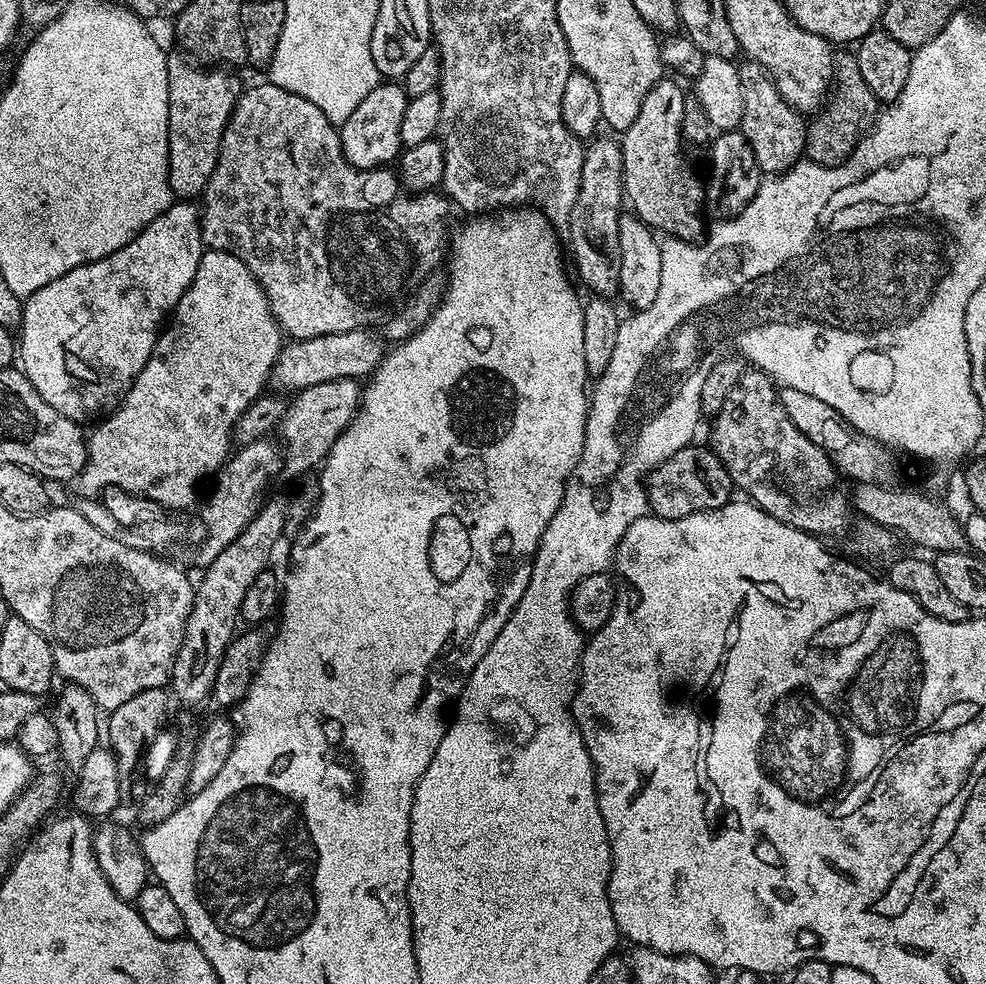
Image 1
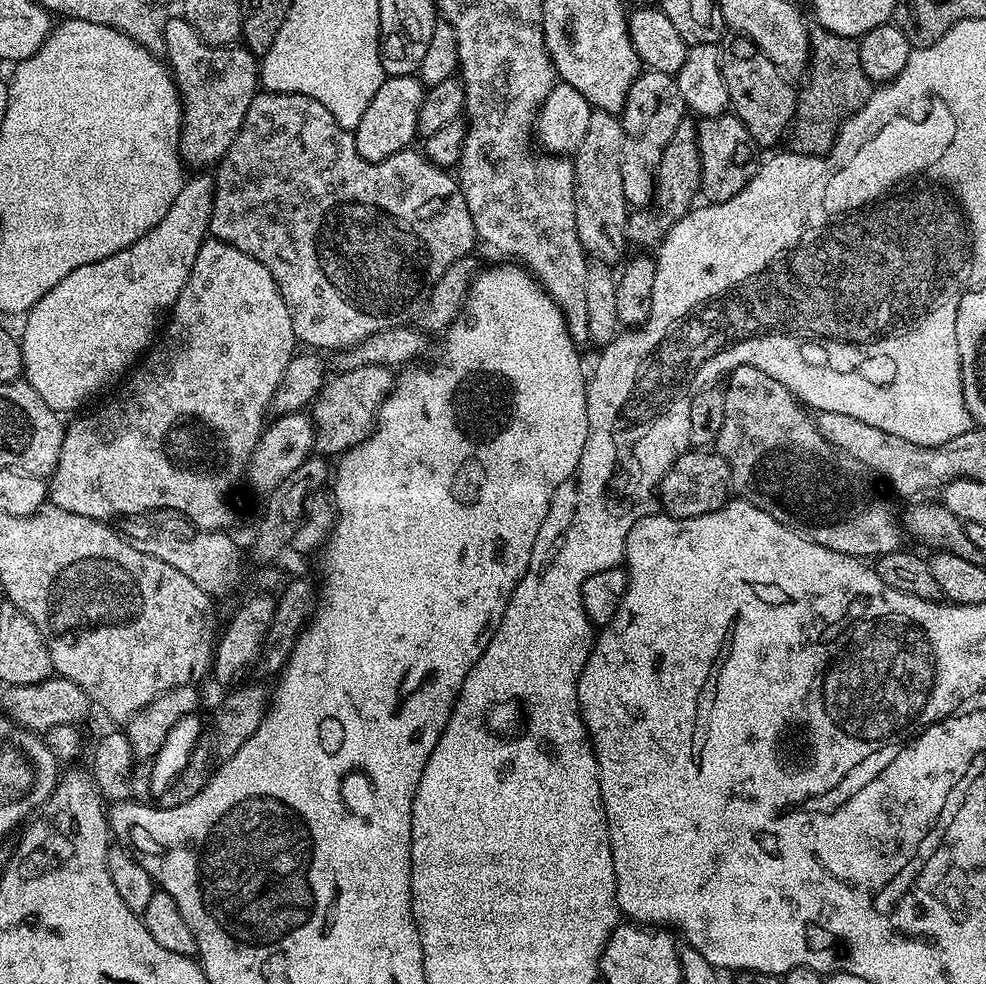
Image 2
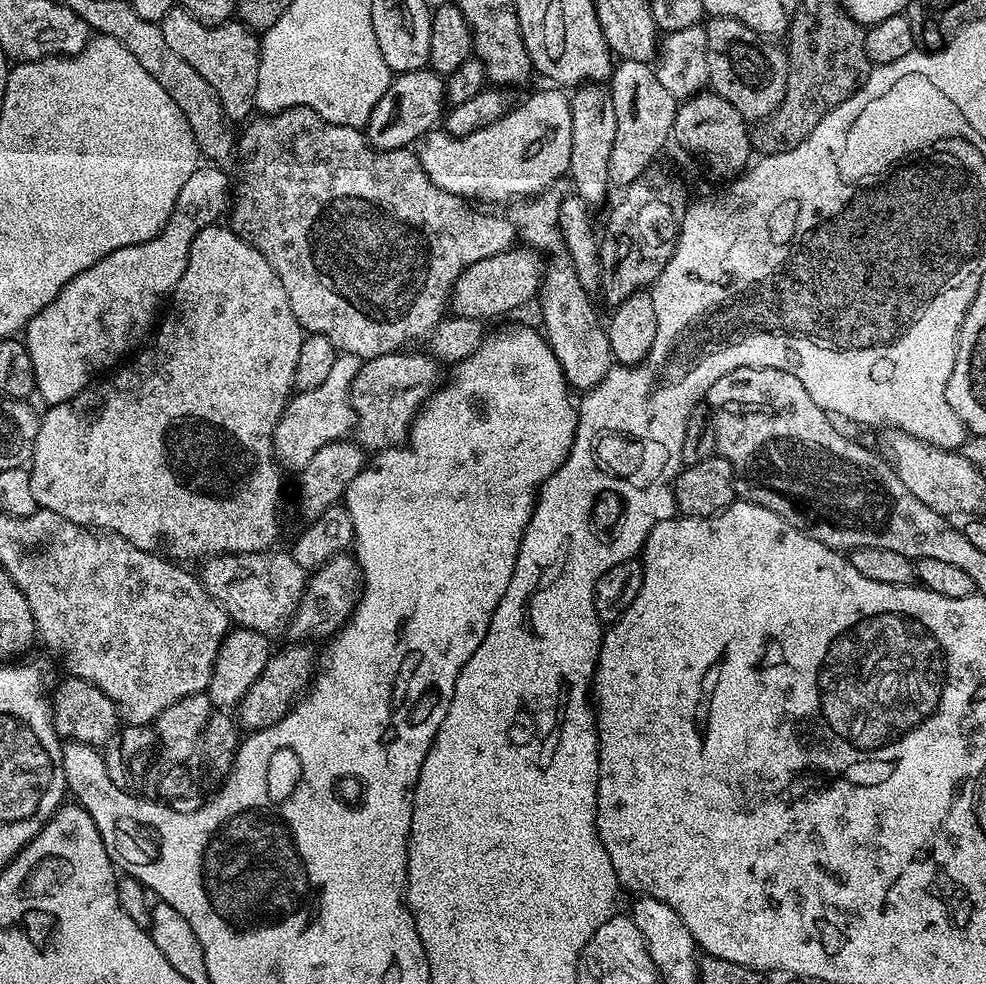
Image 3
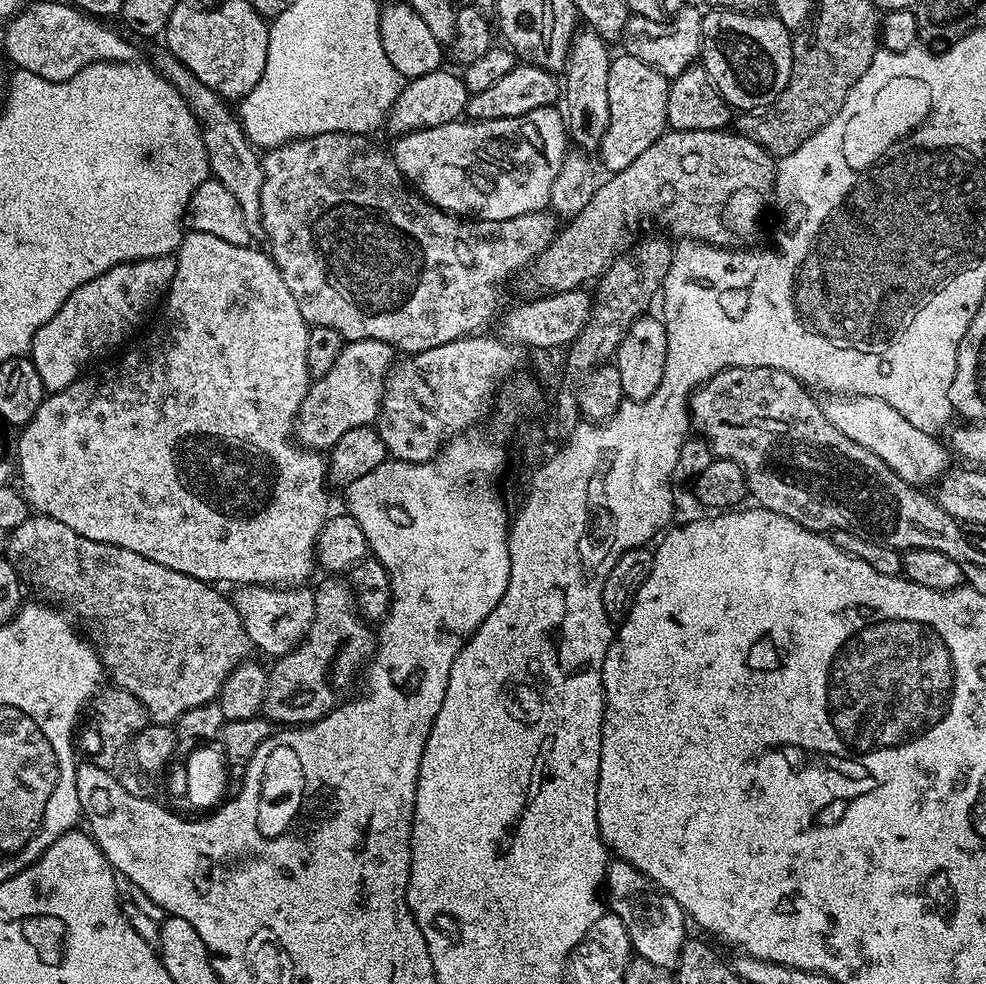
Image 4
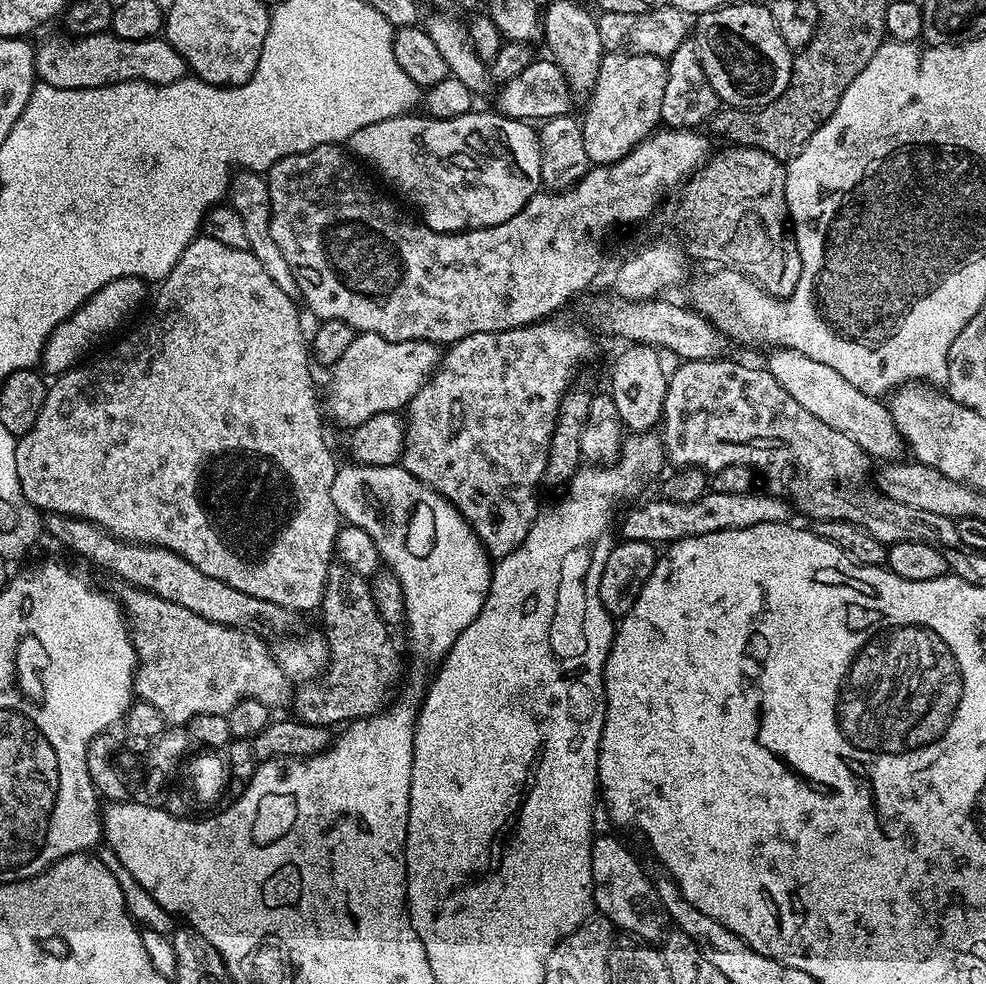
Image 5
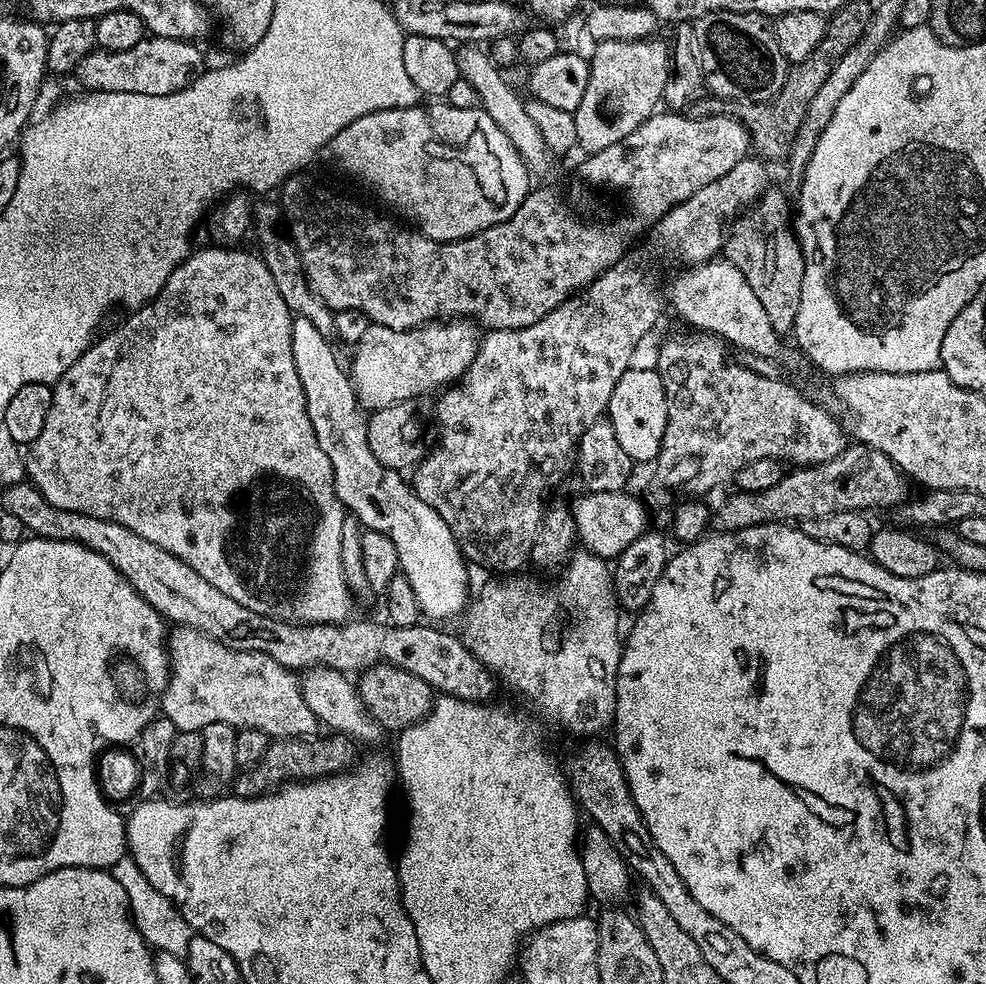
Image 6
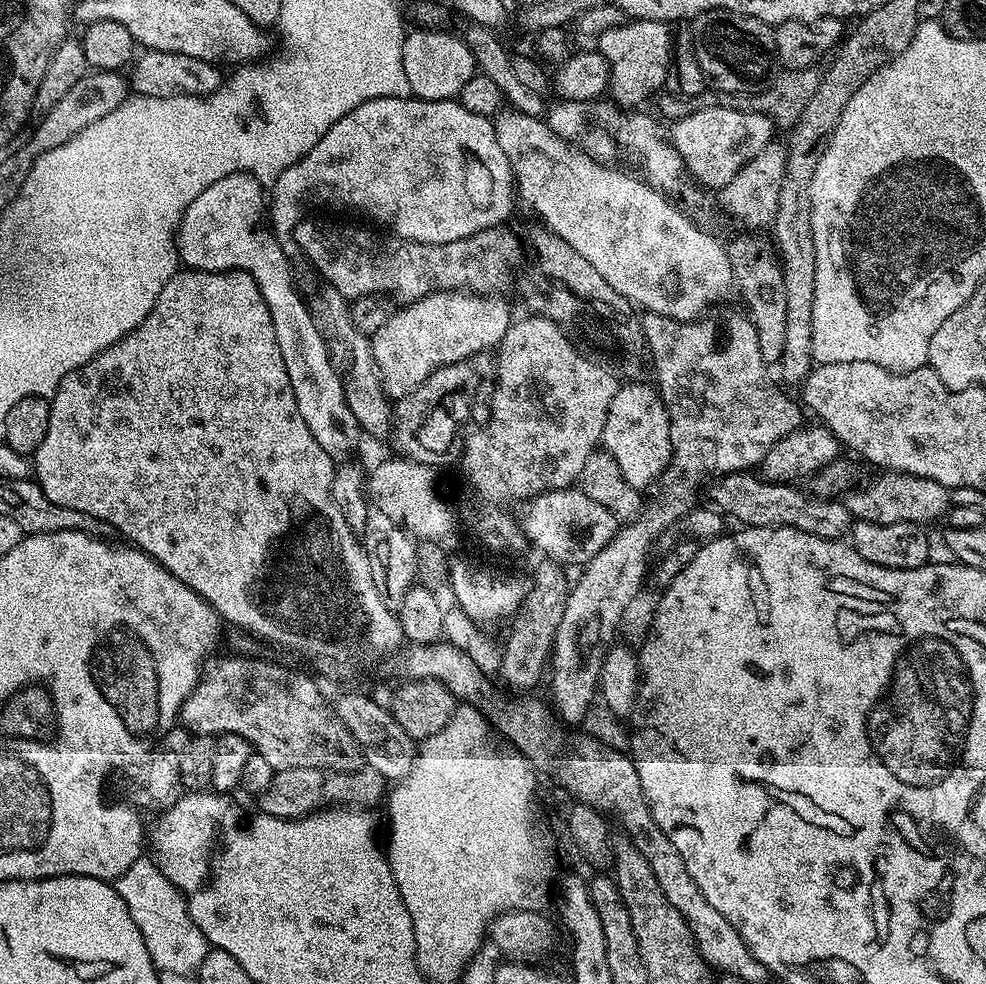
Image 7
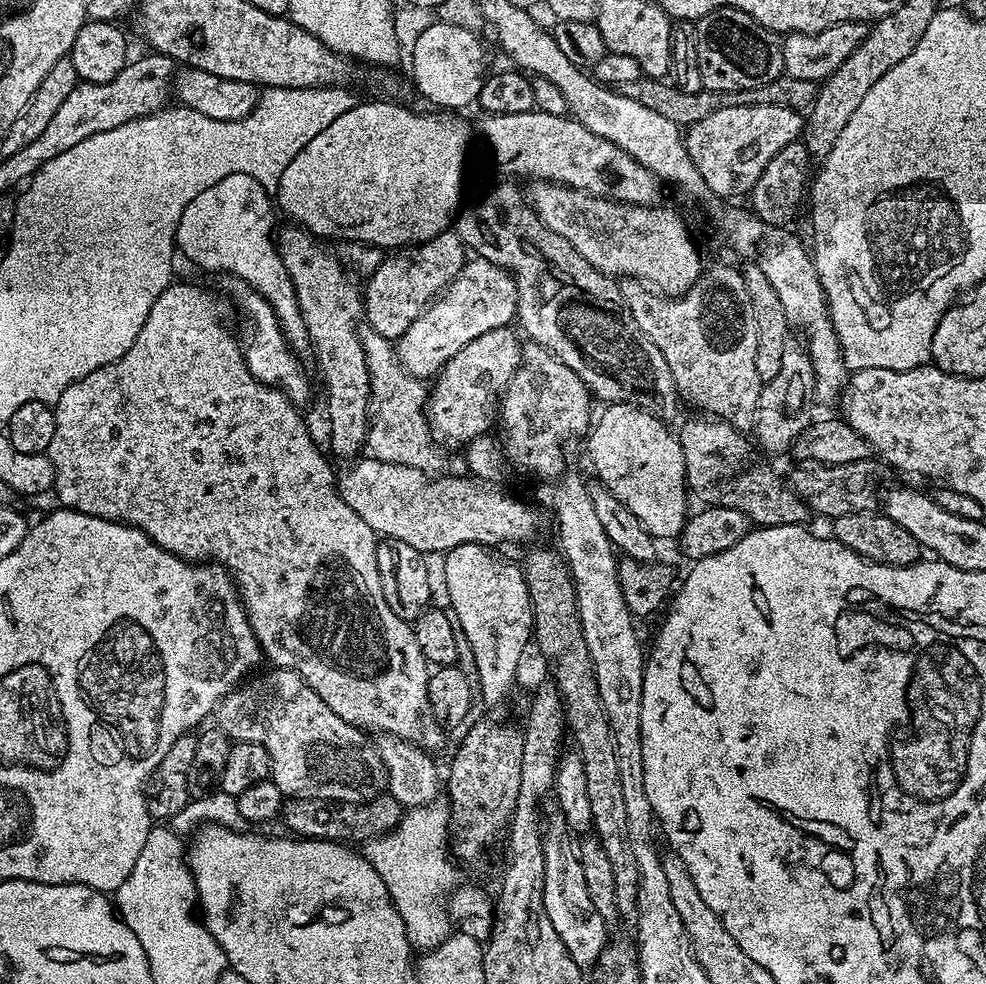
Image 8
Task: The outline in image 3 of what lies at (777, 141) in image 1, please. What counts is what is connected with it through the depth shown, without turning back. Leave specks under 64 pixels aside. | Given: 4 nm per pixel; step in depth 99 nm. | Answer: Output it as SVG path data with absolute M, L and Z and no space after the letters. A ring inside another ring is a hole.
M728 16L709 19L706 24L708 37L708 83L711 91L718 93L730 106L738 110L749 122L766 119L782 102L786 90L788 53L779 43L759 36L750 26Z

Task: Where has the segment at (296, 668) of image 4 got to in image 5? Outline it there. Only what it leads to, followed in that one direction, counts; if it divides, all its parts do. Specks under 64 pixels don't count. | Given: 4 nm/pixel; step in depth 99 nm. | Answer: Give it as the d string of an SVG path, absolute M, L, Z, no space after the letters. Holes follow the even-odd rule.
M333 562L326 574L323 612L328 666L318 682L301 684L295 689L295 719L303 720L305 724L333 726L376 716L393 699L392 691L400 680L404 664L388 633L391 632L390 625L378 614L378 606L374 606L371 583L362 574L354 574L350 566Z

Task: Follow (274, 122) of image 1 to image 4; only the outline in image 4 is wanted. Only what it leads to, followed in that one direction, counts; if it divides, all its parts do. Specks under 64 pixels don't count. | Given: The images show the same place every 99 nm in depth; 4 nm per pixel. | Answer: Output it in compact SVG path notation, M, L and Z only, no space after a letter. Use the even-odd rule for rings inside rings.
M327 132L317 136L305 136L302 140L291 140L289 144L280 144L263 153L260 226L263 235L268 235L267 251L282 274L282 282L286 282L290 294L294 294L294 302L298 302L302 318L311 327L330 326L330 330L338 330L338 334L342 334L345 341L377 340L388 344L397 353L404 352L400 354L434 350L434 346L446 346L446 342L454 342L461 340L463 336L479 333L483 329L480 327L488 323L491 325L494 317L501 311L499 284L511 272L523 273L536 256L542 254L546 246L550 246L550 242L558 234L557 217L548 210L522 214L509 220L477 220L443 212L409 187L391 155L368 140L371 139L367 135L355 132Z

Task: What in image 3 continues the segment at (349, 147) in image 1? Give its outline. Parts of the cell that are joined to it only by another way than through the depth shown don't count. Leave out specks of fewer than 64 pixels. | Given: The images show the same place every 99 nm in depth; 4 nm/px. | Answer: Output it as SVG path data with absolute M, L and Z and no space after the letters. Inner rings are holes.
M429 67L393 75L386 94L378 98L378 106L374 106L368 119L366 125L368 143L379 152L393 152L399 148L408 148L412 143L415 145L417 141L427 136L441 123L445 115L445 83L445 77L439 76Z

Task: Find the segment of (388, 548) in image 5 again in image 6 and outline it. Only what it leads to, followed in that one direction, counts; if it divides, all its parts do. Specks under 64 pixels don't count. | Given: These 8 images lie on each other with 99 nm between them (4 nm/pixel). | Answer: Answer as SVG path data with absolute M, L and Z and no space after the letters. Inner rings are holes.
M296 316L290 330L290 342L294 346L294 366L302 382L302 394L306 394L306 414L310 414L310 426L314 426L318 446L322 446L326 458L330 458L334 490L340 503L360 519L365 529L378 530L394 542L400 572L410 582L414 594L418 594L421 613L429 621L444 622L440 620L448 620L459 612L461 615L470 600L469 565L456 545L452 528L418 498L415 488L407 479L403 480L405 477L401 473L382 466L382 462L370 454L366 412L356 399L351 375L345 365L344 368L340 365L332 349L333 341L318 334L310 318Z

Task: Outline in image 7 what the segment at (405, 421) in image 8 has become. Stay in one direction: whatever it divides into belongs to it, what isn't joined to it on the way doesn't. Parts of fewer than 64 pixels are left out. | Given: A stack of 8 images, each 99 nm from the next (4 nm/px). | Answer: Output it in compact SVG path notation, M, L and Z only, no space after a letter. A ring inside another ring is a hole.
M327 286L319 287L306 292L306 299L312 309L312 315L316 317L321 329L333 341L335 341L334 339L341 340L348 347L348 376L346 372L343 381L350 414L354 414L354 418L358 418L361 433L368 435L369 432L372 436L387 437L394 408L390 403L388 393L384 390L380 372L376 368L376 359L372 353L372 341L360 333L358 326L354 326L354 322L350 318L350 304L346 297Z

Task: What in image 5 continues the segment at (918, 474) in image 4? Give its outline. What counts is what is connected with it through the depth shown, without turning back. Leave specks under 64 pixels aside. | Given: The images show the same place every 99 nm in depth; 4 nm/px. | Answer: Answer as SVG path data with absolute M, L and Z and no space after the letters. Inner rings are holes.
M778 346L771 352L773 353L766 361L768 372L798 402L798 406L810 410L810 414L814 414L814 418L822 418L826 426L834 426L834 430L858 442L858 446L867 452L869 457L878 456L879 461L896 462L903 457L900 455L905 455L904 439L892 421L891 407L883 399L868 396L858 390L858 386L850 386L850 382L846 382L846 378L842 378L838 370L830 370L830 366L822 362L806 358L806 354L801 351Z

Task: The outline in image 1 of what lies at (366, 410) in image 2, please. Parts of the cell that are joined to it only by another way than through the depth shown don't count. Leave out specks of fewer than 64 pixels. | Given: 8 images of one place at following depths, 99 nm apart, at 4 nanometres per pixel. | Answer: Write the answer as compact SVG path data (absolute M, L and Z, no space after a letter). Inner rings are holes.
M335 380L334 382L318 382L318 386L310 386L309 388L303 388L303 390L301 390L301 392L295 393L295 395L293 395L291 397L291 399L288 400L288 409L286 409L286 411L284 411L284 416L281 417L280 423L278 425L278 433L280 432L280 440L281 440L281 441L279 440L279 443L282 445L282 472L285 472L285 474L288 476L300 476L301 475L300 477L303 477L305 474L308 474L308 473L303 474L303 472L310 471L312 467L314 467L313 469L315 469L317 467L317 465L319 465L322 461L324 461L324 459L328 456L329 450L331 450L331 448L334 446L334 442L339 438L339 436L341 436L341 434L344 431L347 430L348 425L351 424L352 417L356 415L356 413L359 409L361 395L362 395L362 384L361 384L360 380Z

